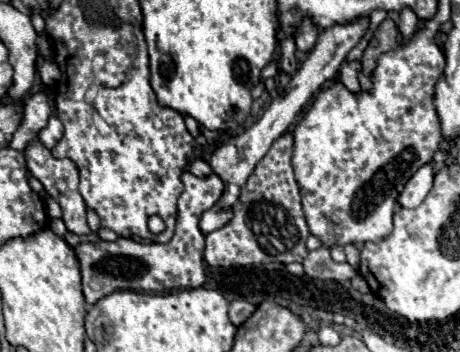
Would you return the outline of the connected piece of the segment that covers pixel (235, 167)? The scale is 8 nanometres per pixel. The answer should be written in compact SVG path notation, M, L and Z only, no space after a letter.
M364 16L364 20L352 20L352 24L334 24L332 28L322 30L322 32L318 34L318 40L316 40L314 48L308 52L304 64L300 66L300 70L292 76L292 80L290 80L290 84L286 86L286 90L284 90L278 98L274 98L274 100L270 102L270 106L266 108L264 116L262 116L254 126L246 128L240 136L230 138L228 142L216 146L216 148L210 152L208 164L210 164L212 172L216 172L216 174L222 178L222 182L224 182L224 194L222 194L222 198L214 204L214 208L210 208L210 210L206 210L206 212L202 214L202 218L200 218L200 230L202 230L204 234L208 234L208 232L212 232L212 230L216 230L216 228L220 228L220 226L224 226L224 224L232 218L232 204L238 200L238 194L240 194L242 186L246 184L248 176L252 174L254 166L258 164L258 160L264 158L266 152L268 152L268 148L272 146L272 142L274 142L278 136L282 136L282 134L294 124L298 112L300 112L300 110L304 108L304 104L320 90L320 86L322 86L326 80L330 80L330 78L334 78L334 76L338 74L338 68L340 68L340 64L344 62L346 54L362 40L362 36L366 34L368 28L370 28L370 16Z

